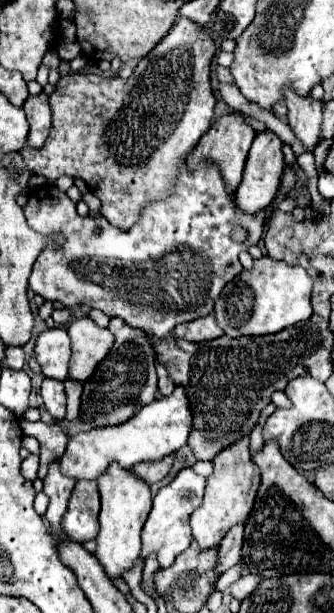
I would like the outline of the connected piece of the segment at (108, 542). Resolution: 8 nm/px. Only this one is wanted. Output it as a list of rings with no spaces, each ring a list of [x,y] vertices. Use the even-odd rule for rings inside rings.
[[[110,464],[108,470],[98,478],[98,492],[100,492],[100,532],[96,536],[96,558],[102,564],[106,576],[110,580],[118,580],[128,572],[140,558],[142,550],[142,526],[152,508],[152,496],[148,484],[138,480],[130,470],[120,468],[118,464]]]

